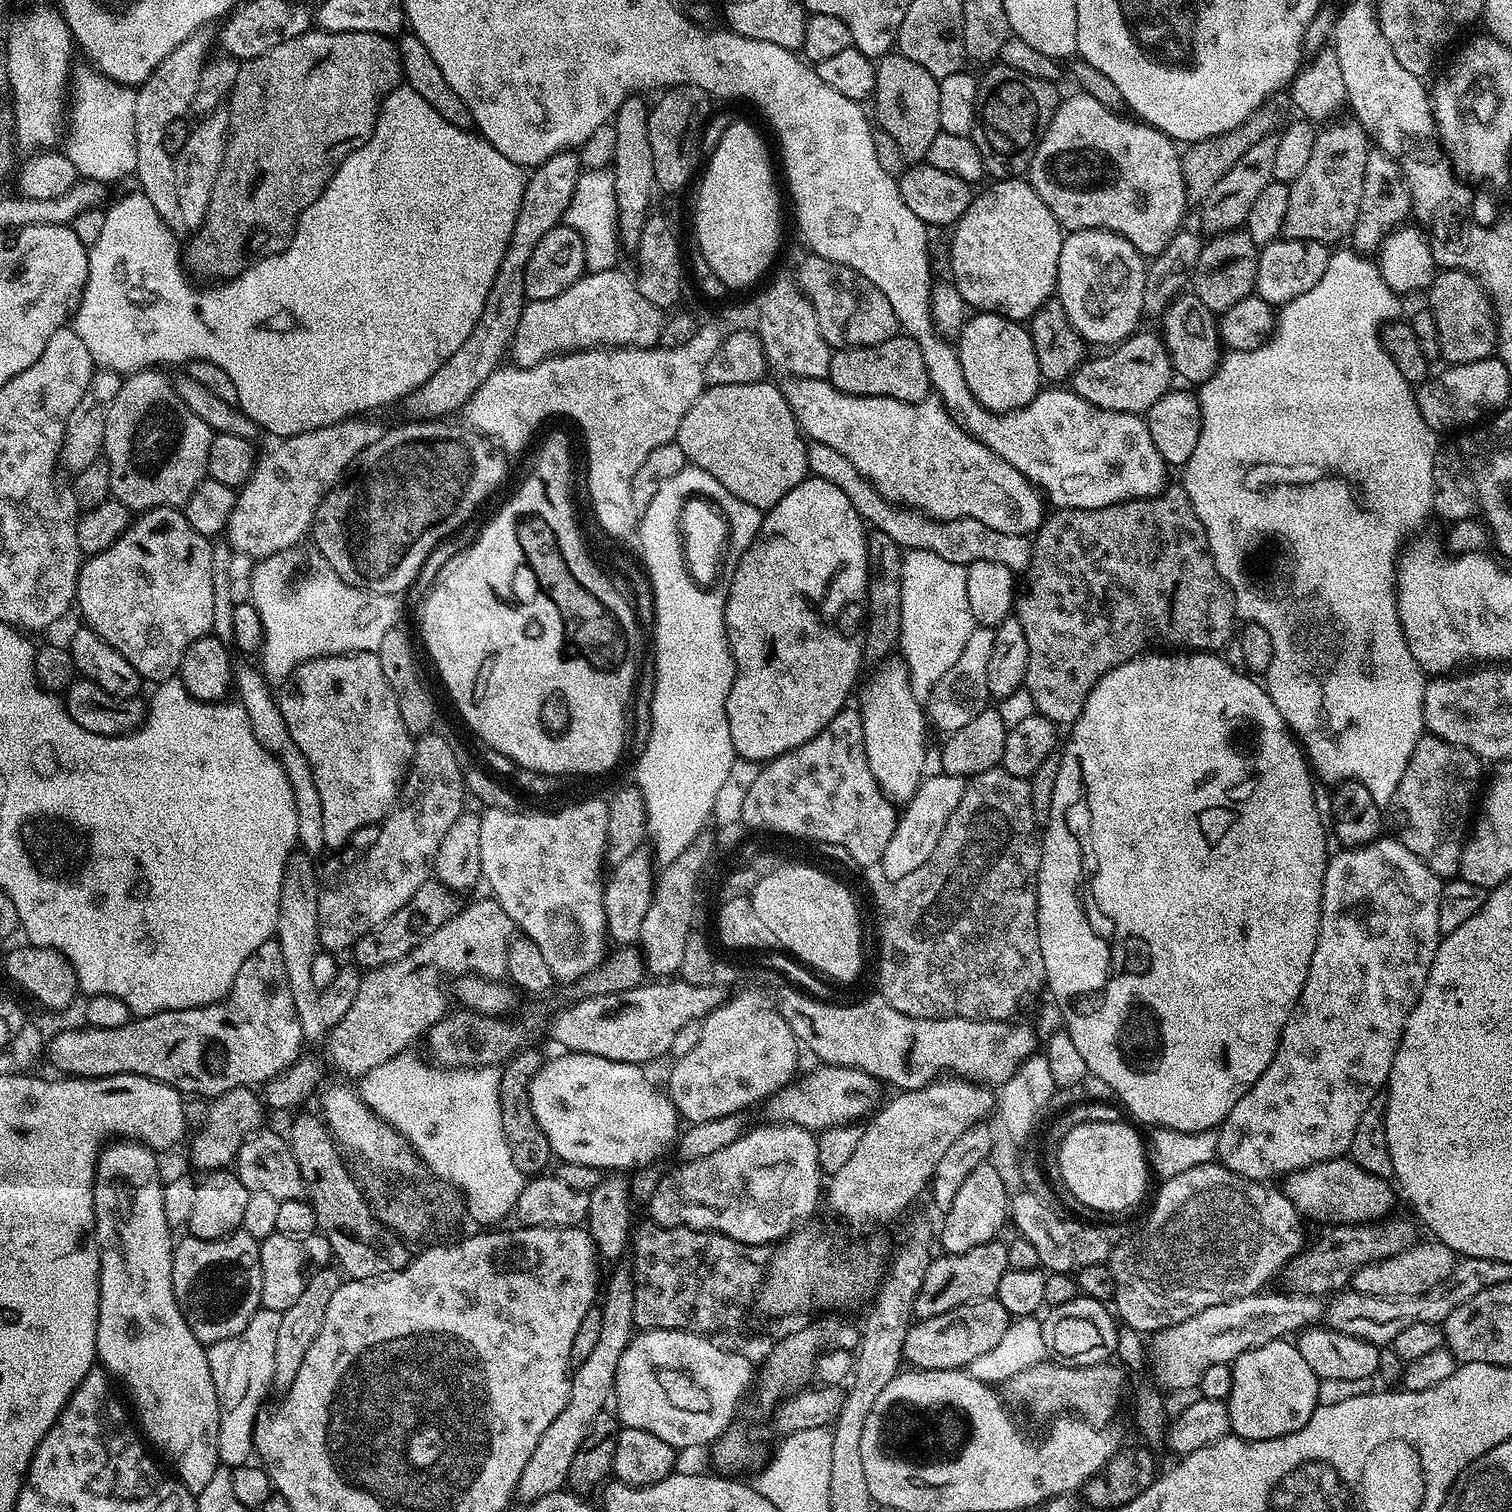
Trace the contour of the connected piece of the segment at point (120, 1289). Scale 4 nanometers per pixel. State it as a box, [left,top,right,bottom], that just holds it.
[94,1138,221,1494]

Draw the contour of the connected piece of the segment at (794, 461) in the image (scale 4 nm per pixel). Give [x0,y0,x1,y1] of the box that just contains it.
[674,383,809,510]

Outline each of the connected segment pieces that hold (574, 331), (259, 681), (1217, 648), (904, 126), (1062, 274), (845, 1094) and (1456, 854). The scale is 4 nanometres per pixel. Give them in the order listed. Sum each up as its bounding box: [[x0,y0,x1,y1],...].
[[512,270,665,368],[234,667,325,858],[1014,483,1238,726],[874,50,941,162],[1055,228,1146,346],[763,1064,881,1134],[1390,734,1478,878]]

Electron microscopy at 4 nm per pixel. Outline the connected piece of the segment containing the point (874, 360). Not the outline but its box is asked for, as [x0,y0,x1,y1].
[827,334,930,404]

